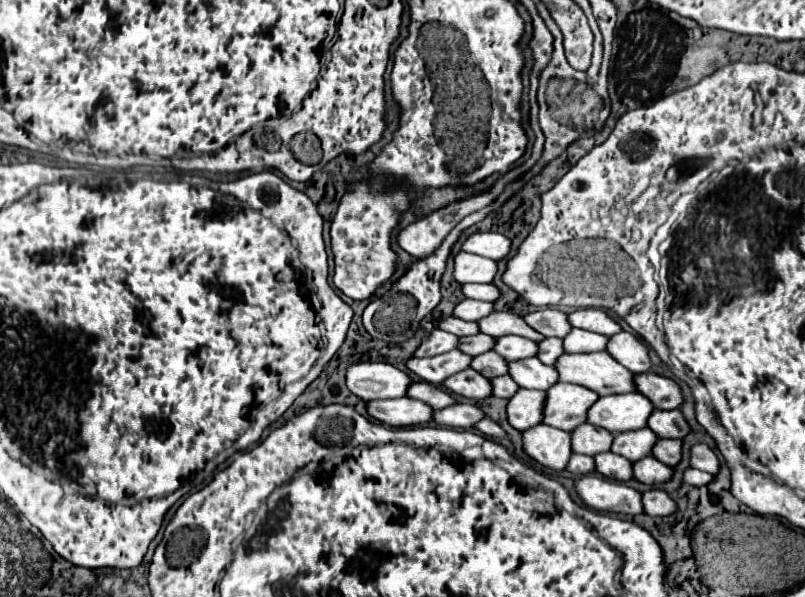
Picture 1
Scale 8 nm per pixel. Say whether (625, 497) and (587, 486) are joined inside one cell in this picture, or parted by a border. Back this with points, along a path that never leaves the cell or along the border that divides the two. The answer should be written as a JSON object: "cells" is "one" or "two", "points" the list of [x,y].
{"cells":"one","points":[[604,491]]}

